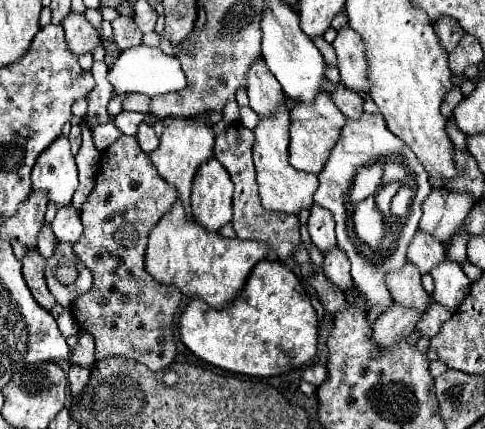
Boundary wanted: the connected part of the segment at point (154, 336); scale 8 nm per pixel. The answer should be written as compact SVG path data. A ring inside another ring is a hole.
M123 134L105 150L101 168L95 178L95 188L81 208L81 222L85 226L85 232L79 242L73 244L75 256L93 272L93 286L89 292L79 296L79 300L75 300L73 316L83 332L93 334L95 360L101 360L105 356L125 356L145 364L151 370L163 370L173 362L177 354L173 340L173 318L181 304L181 292L175 286L157 284L145 272L145 246L149 230L173 208L175 200L175 188L171 188L171 184L167 184L165 180L159 180L159 174L151 168L151 162L139 148L135 136Z

